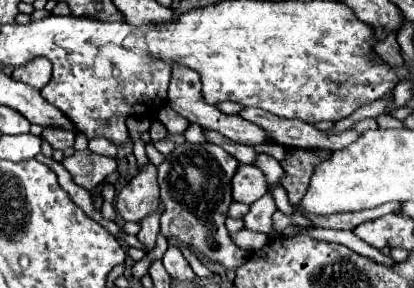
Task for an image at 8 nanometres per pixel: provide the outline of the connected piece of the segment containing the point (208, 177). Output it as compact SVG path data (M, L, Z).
M182 143L178 145L162 165L158 165L160 197L164 201L164 215L160 217L162 235L166 239L190 245L202 257L222 263L226 269L238 269L248 251L242 251L230 241L224 225L228 205L232 203L232 175L238 169L238 161L214 143Z

